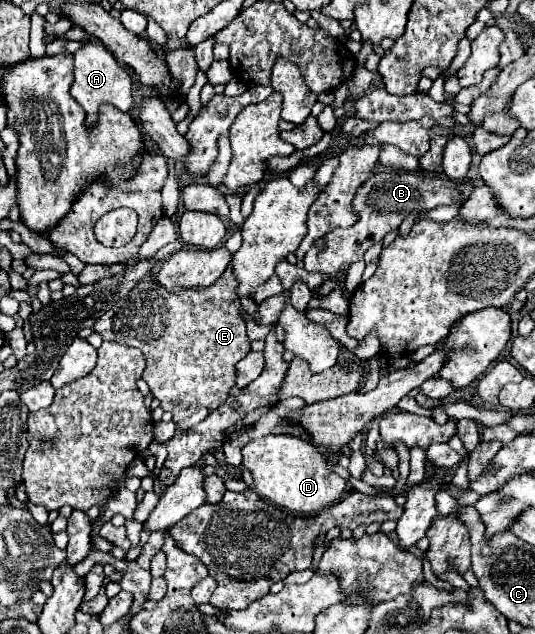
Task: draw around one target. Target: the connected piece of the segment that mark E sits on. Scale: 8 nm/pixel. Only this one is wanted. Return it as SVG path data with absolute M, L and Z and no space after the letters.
M227 267L227 271L211 287L167 291L157 281L141 279L137 287L131 289L131 295L119 299L109 311L95 319L93 329L103 339L133 345L145 353L147 369L143 373L143 379L151 387L153 397L161 401L163 411L173 413L173 423L177 425L177 429L191 429L229 397L229 389L235 385L235 365L251 351L245 317L241 315L235 287L237 281L231 273L231 267Z

